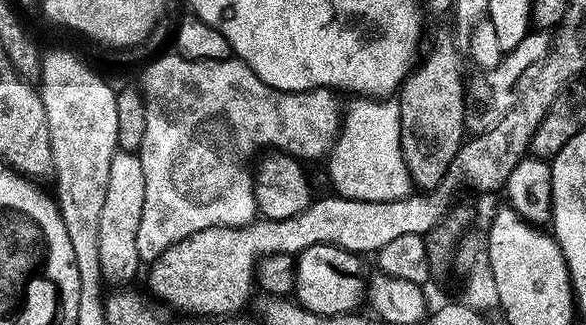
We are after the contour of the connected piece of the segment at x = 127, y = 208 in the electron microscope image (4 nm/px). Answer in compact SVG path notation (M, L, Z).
M118 150L111 157L111 177L107 177L107 201L99 216L99 265L101 274L113 285L129 285L143 260L135 249L135 233L139 233L139 217L143 217L145 178L140 154Z

